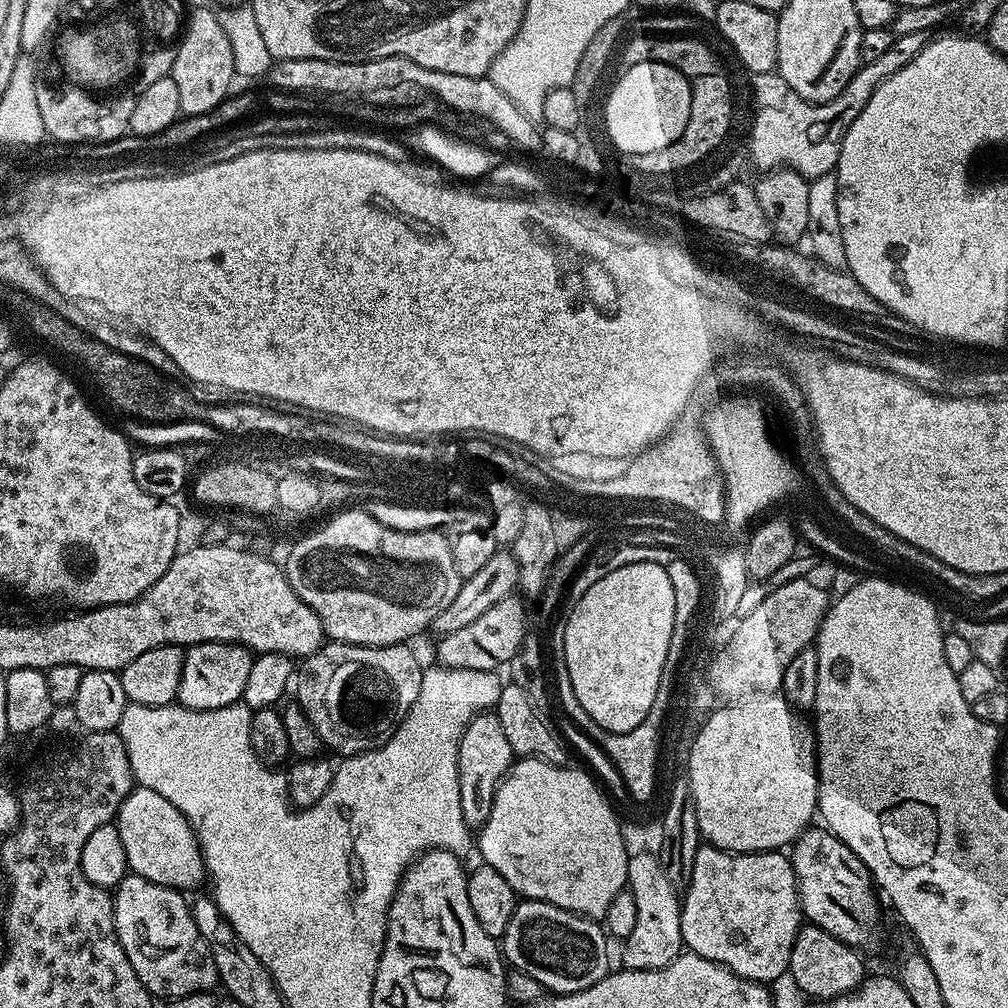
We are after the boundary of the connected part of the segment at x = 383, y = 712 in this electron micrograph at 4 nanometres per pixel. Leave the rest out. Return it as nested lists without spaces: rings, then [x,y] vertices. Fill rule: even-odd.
[[[328,642],[321,646],[311,656],[303,657],[302,663],[304,664],[294,676],[294,686],[296,682],[296,696],[294,696],[295,703],[300,705],[300,709],[306,714],[306,718],[314,726],[314,730],[318,734],[321,745],[325,749],[333,748],[336,752],[341,752],[341,757],[347,758],[356,756],[359,752],[370,752],[373,748],[380,748],[388,739],[396,733],[396,727],[406,718],[406,714],[414,706],[414,702],[418,698],[418,690],[422,686],[422,678],[424,677],[424,668],[420,660],[414,653],[408,649],[407,643],[391,644],[390,646],[382,646],[381,648],[367,648],[361,644],[342,644],[339,642]]]

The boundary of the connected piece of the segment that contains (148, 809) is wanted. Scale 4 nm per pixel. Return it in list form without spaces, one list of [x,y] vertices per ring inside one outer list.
[[[133,787],[130,795],[122,802],[114,823],[122,838],[122,846],[126,846],[128,867],[135,875],[177,890],[189,890],[188,888],[196,888],[200,883],[205,883],[204,859],[200,853],[200,844],[192,833],[192,826],[175,806],[166,802],[166,798],[162,798],[162,794],[149,788]]]

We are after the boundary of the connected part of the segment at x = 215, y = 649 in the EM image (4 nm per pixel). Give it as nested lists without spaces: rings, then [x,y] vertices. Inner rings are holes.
[[[240,644],[191,645],[184,654],[179,703],[185,708],[193,708],[196,712],[213,712],[215,708],[227,708],[229,704],[237,703],[242,697],[253,659],[253,653]]]

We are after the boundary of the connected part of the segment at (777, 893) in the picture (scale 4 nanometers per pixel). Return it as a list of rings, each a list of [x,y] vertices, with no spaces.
[[[702,846],[694,858],[694,874],[690,878],[686,891],[682,896],[682,907],[680,910],[680,929],[684,939],[683,947],[687,951],[698,954],[715,964],[721,964],[723,968],[729,968],[734,975],[740,976],[743,980],[751,980],[761,986],[768,986],[771,980],[776,980],[780,975],[787,973],[790,962],[791,950],[794,948],[795,939],[798,938],[799,930],[802,927],[802,913],[800,910],[800,891],[796,885],[796,875],[792,869],[791,859],[783,851],[774,852],[725,852],[723,848]]]

